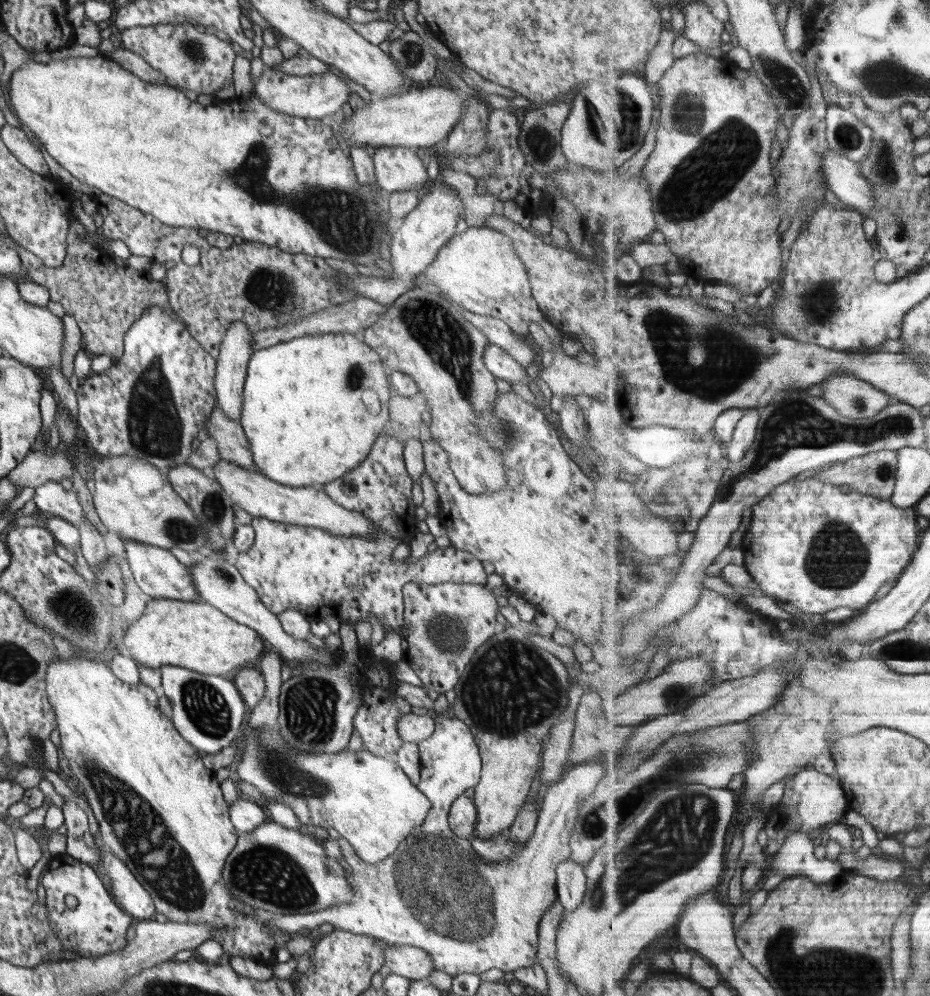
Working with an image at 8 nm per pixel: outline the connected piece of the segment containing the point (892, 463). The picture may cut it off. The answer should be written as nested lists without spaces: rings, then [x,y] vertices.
[[[882,450],[847,462],[838,462],[817,473],[832,484],[845,485],[860,493],[890,499],[896,494],[900,452]]]

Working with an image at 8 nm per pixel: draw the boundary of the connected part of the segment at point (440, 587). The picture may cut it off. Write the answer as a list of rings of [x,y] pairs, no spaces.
[[[409,582],[403,588],[404,614],[403,625],[399,630],[404,660],[414,669],[418,678],[433,695],[454,690],[460,681],[466,665],[472,660],[476,650],[494,636],[496,614],[500,606],[492,591],[486,585],[462,582],[442,582],[418,584]]]

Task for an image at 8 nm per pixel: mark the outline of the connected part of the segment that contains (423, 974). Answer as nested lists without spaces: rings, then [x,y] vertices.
[[[386,945],[384,946],[386,968],[392,974],[412,980],[427,979],[435,970],[433,958],[428,951],[414,946]]]

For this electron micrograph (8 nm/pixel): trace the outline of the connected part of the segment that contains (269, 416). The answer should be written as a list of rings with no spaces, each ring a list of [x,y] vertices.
[[[316,333],[302,335],[288,342],[280,342],[268,348],[254,350],[247,366],[247,375],[242,390],[242,411],[240,411],[240,426],[244,434],[249,438],[248,446],[252,450],[254,468],[265,477],[284,486],[293,487],[320,487],[332,483],[334,480],[344,476],[352,469],[356,469],[372,449],[374,441],[383,433],[388,423],[388,401],[393,395],[389,384],[389,376],[384,372],[381,356],[370,348],[364,341],[358,340],[353,333]]]

